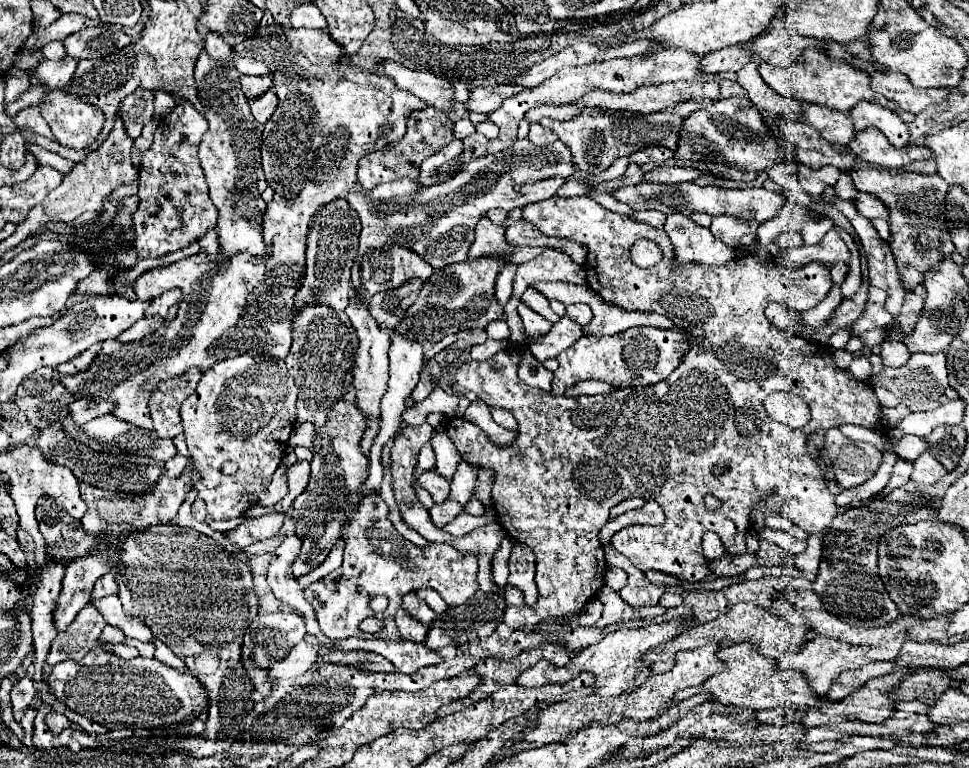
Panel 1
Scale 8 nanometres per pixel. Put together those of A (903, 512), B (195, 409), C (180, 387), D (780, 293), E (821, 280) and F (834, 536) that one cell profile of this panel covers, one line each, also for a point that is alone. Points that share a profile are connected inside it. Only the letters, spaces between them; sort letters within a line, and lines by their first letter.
A F
B
C
D E

